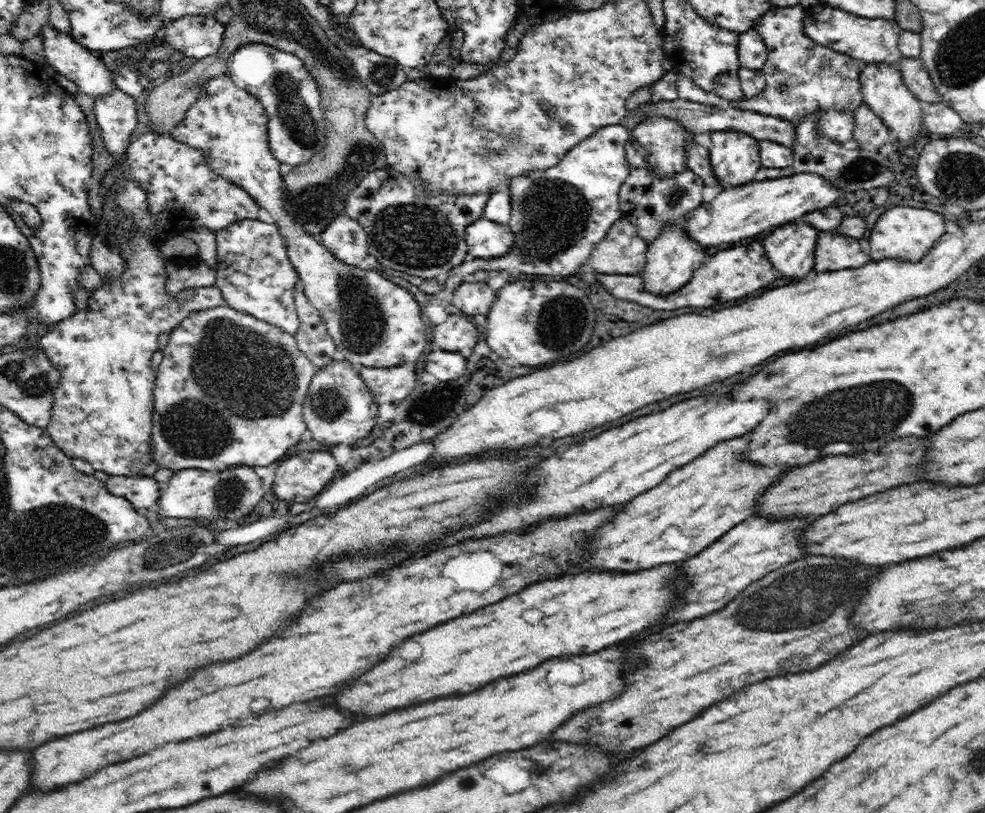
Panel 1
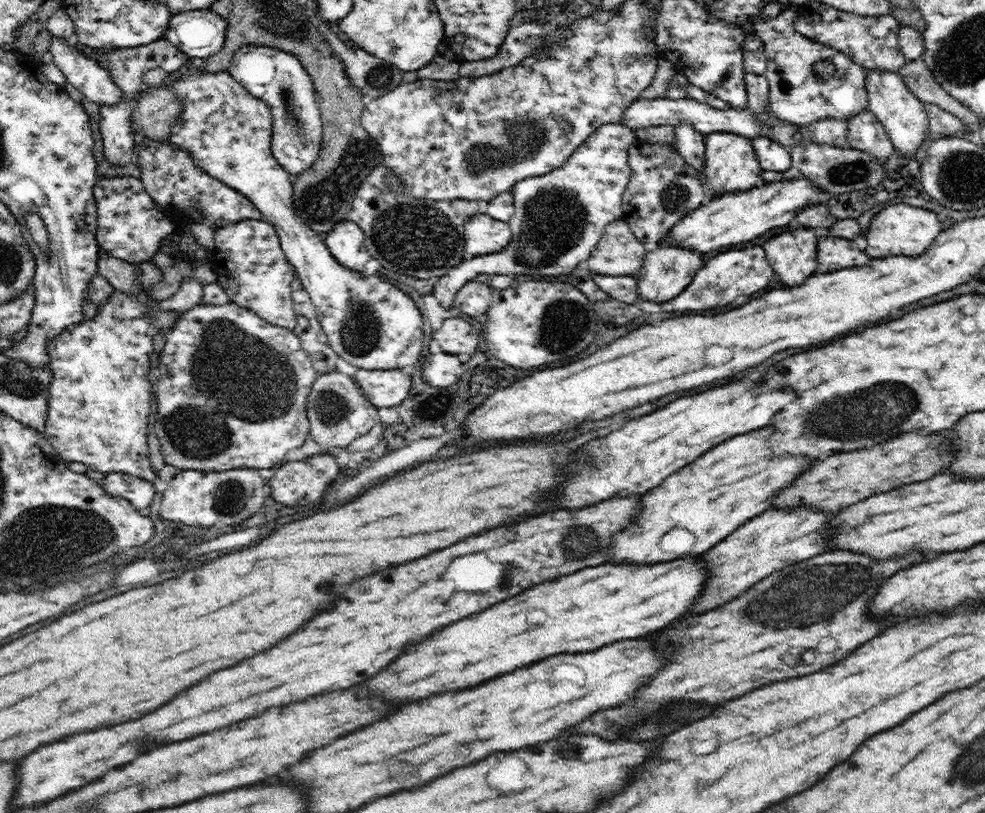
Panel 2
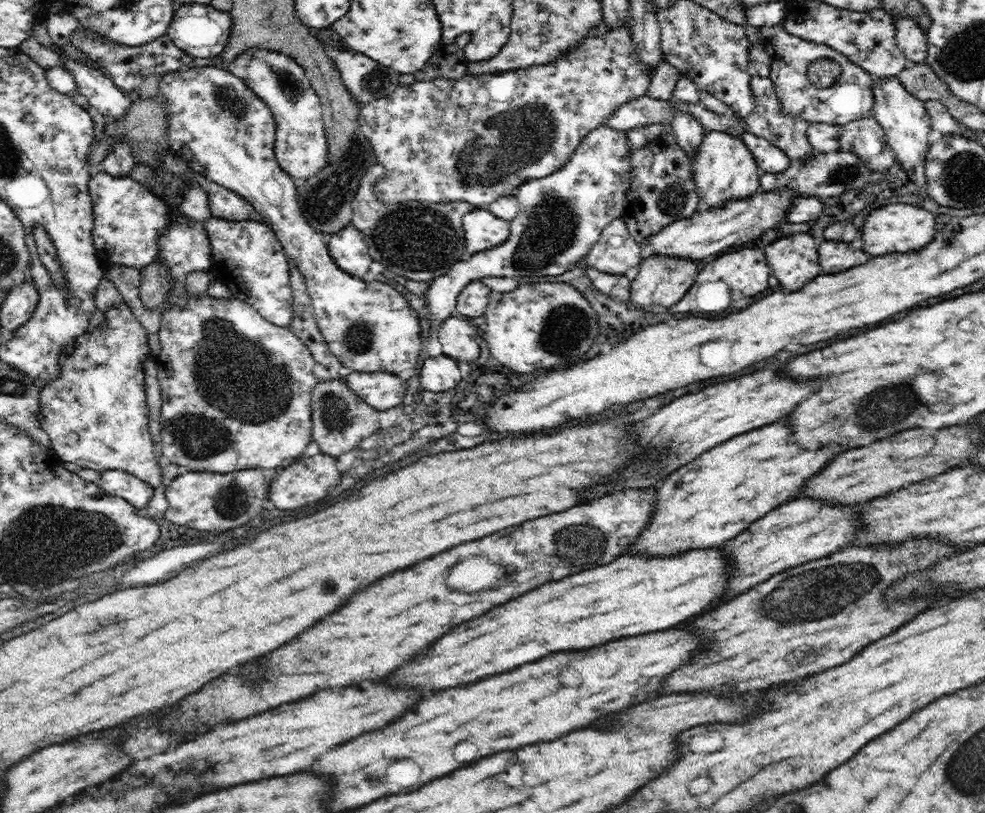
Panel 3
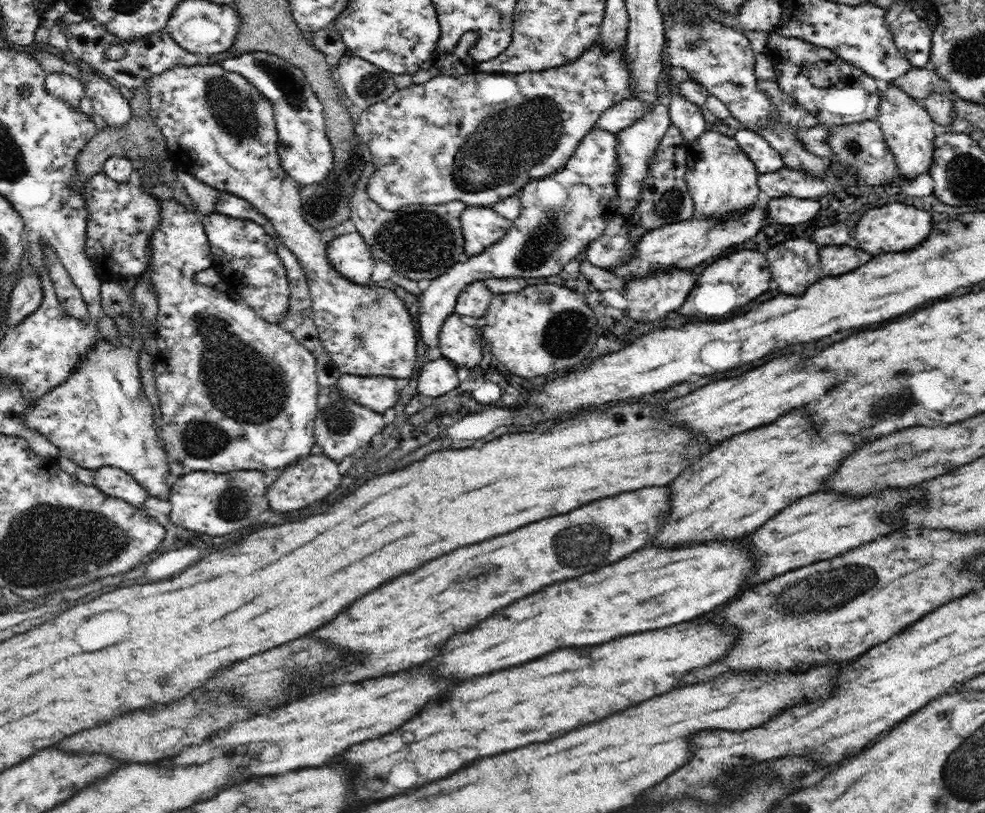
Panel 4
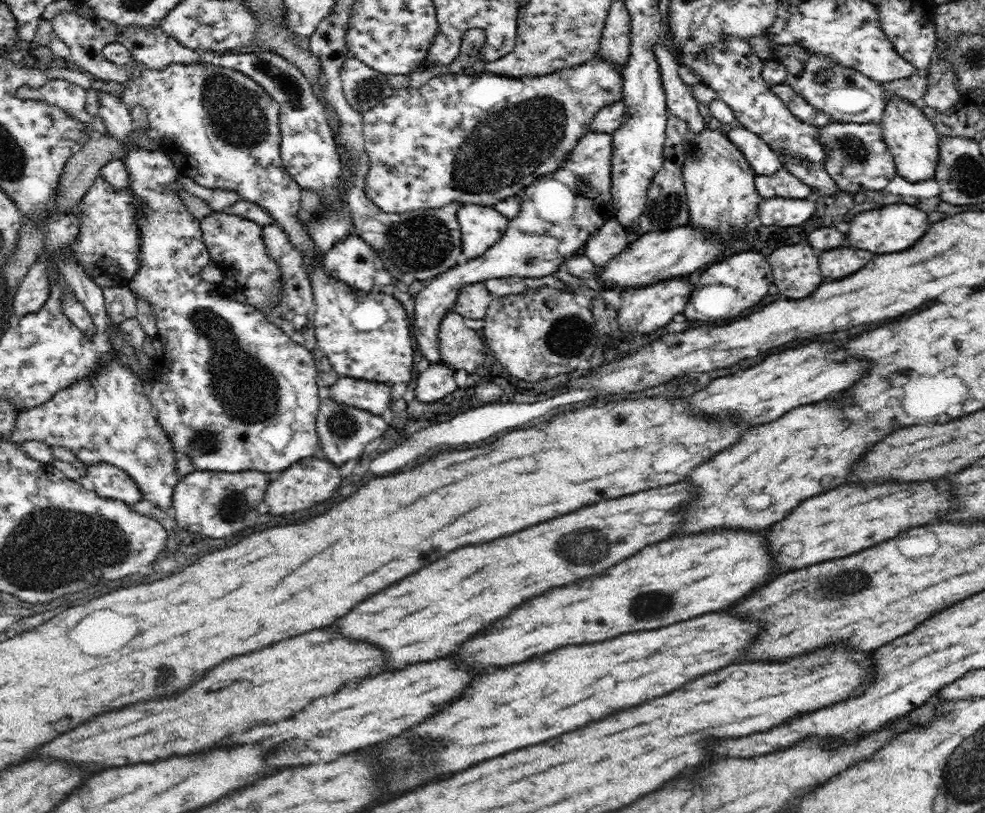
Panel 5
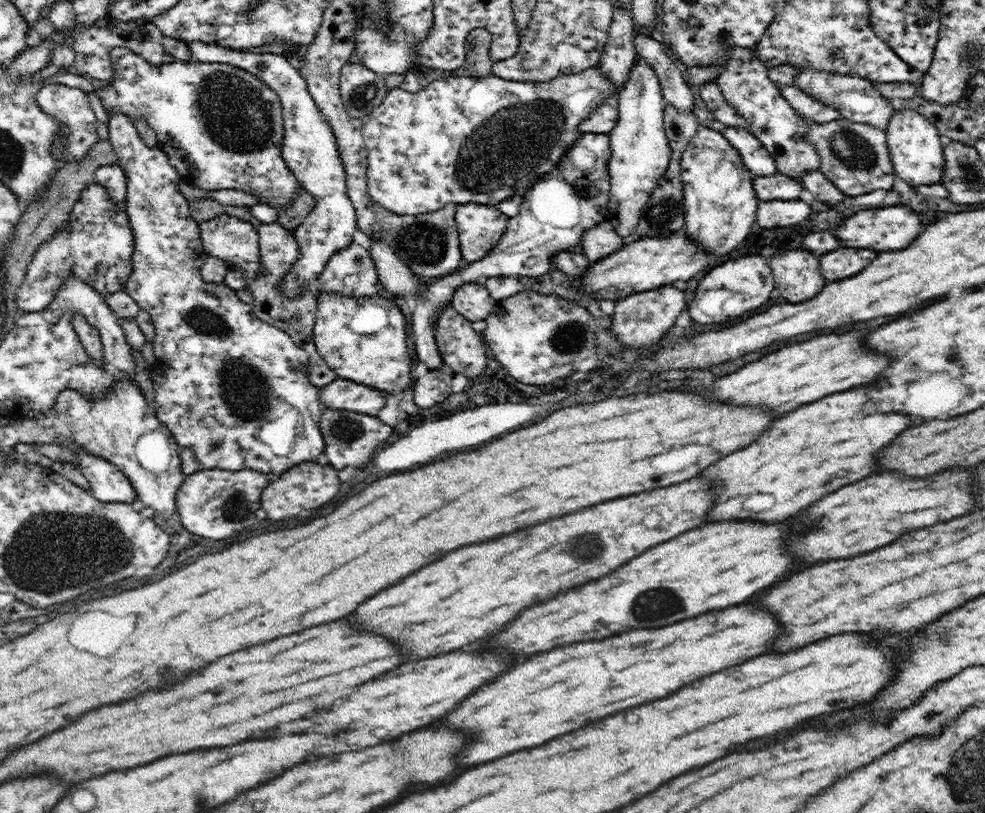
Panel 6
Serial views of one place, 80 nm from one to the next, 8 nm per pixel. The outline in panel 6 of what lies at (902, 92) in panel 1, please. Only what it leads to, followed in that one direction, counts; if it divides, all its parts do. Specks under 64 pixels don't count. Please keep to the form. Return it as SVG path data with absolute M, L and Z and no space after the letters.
M896 107L888 120L885 134L895 174L904 182L910 183L910 186L940 182L944 166L944 140L939 136L936 125L908 107Z

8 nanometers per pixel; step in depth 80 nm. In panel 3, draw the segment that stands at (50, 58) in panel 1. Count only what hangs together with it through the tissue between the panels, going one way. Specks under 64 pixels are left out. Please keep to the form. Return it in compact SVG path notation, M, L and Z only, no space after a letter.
M59 45L57 52L63 59L64 69L74 77L77 92L87 98L88 104L96 108L106 119L117 121L125 117L132 100L110 77L106 77L100 69L70 59L62 53L62 47Z

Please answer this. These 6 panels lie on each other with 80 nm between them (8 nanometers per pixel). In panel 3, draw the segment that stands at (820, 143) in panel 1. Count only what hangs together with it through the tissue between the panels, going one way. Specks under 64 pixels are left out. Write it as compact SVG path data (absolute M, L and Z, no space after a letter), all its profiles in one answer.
M751 77L750 89L752 89L752 97L756 99L756 106L746 116L745 128L751 134L772 142L774 146L783 150L790 160L788 168L782 172L761 173L760 180L764 191L772 192L772 190L789 188L795 190L795 194L801 194L802 197L815 196L821 199L842 194L844 190L850 190L850 188L860 188L866 182L874 180L872 176L876 176L876 174L871 172L862 159L853 152L835 151L828 152L828 154L814 152L807 139L809 122L800 117L792 117L782 109L778 95L774 91L774 81L770 80L770 77Z

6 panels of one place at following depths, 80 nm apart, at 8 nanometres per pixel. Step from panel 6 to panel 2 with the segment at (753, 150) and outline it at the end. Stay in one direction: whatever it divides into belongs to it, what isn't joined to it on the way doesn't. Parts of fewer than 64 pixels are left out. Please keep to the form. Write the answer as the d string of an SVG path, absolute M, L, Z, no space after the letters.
M765 136L751 140L762 170L774 170L784 174L791 167L791 153L779 142Z

